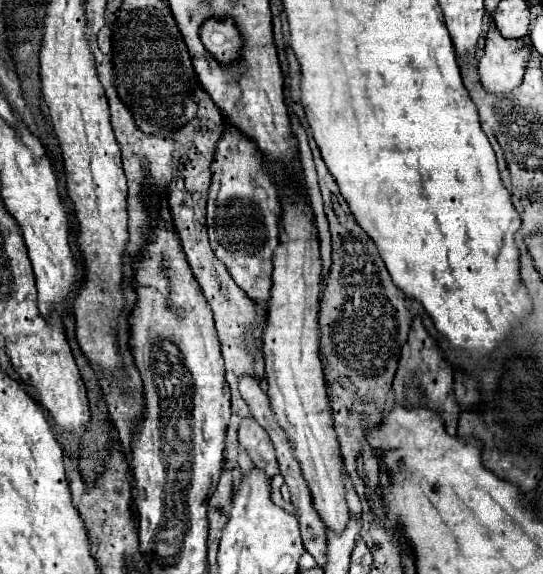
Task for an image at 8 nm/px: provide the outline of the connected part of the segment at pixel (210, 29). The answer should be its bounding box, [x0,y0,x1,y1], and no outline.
[201,19,243,65]

